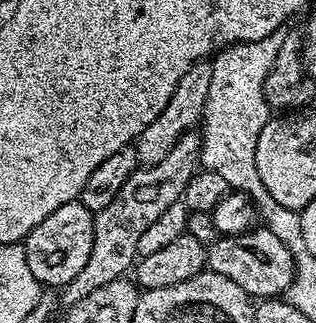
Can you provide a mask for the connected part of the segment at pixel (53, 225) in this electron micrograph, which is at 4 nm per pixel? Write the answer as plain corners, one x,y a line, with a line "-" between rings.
78,200
60,206
60,210
52,210
40,226
36,226
25,238
24,247
28,266
38,283
47,289
61,290
66,287
84,262
88,262
88,254
92,254
92,234
94,233
94,213
88,211

